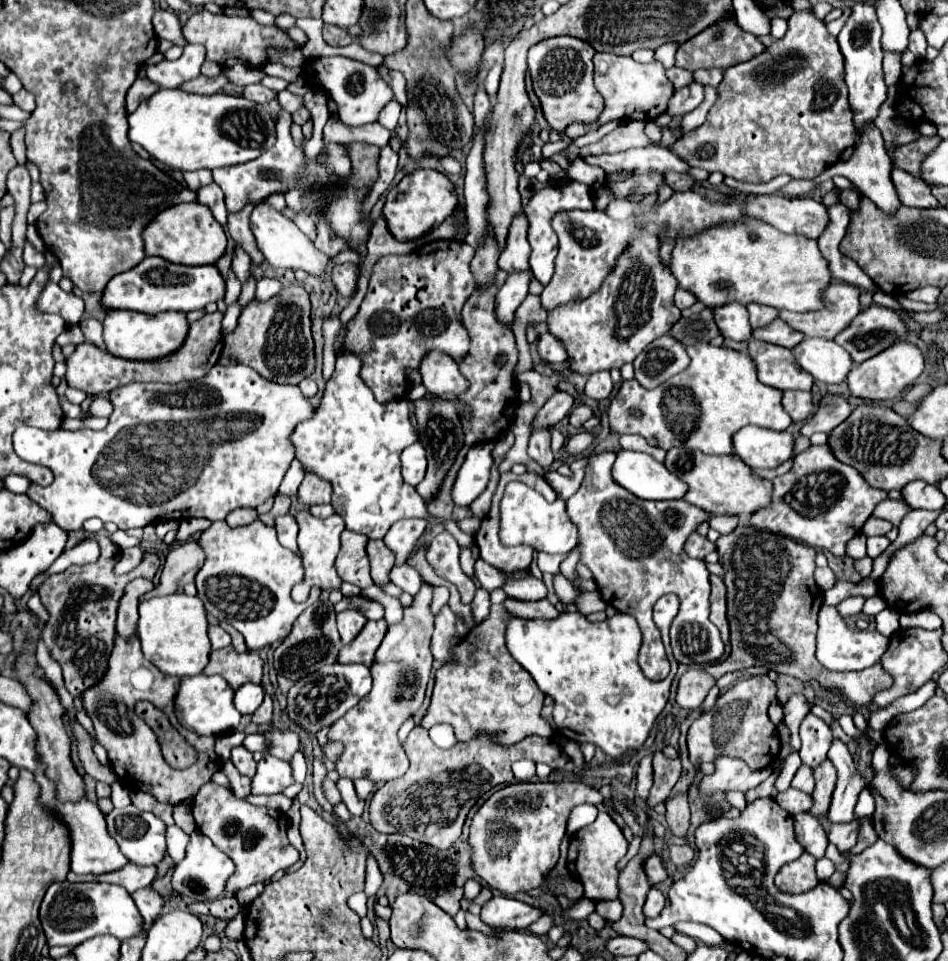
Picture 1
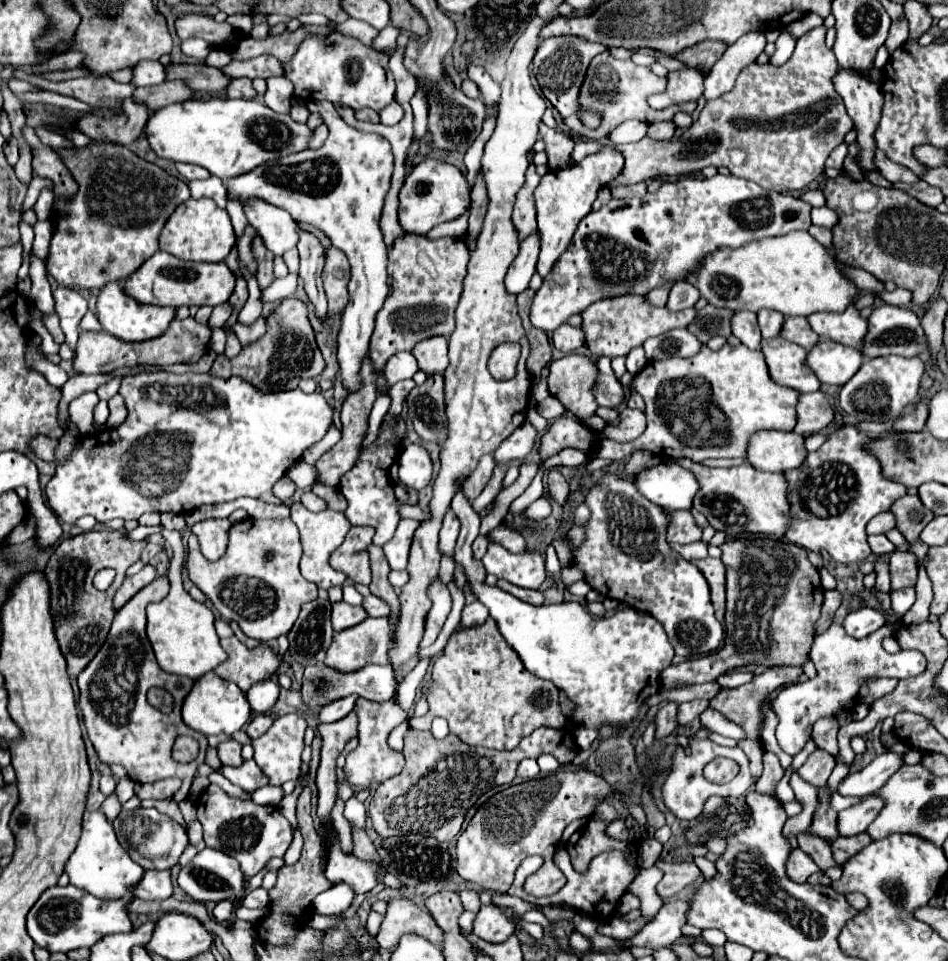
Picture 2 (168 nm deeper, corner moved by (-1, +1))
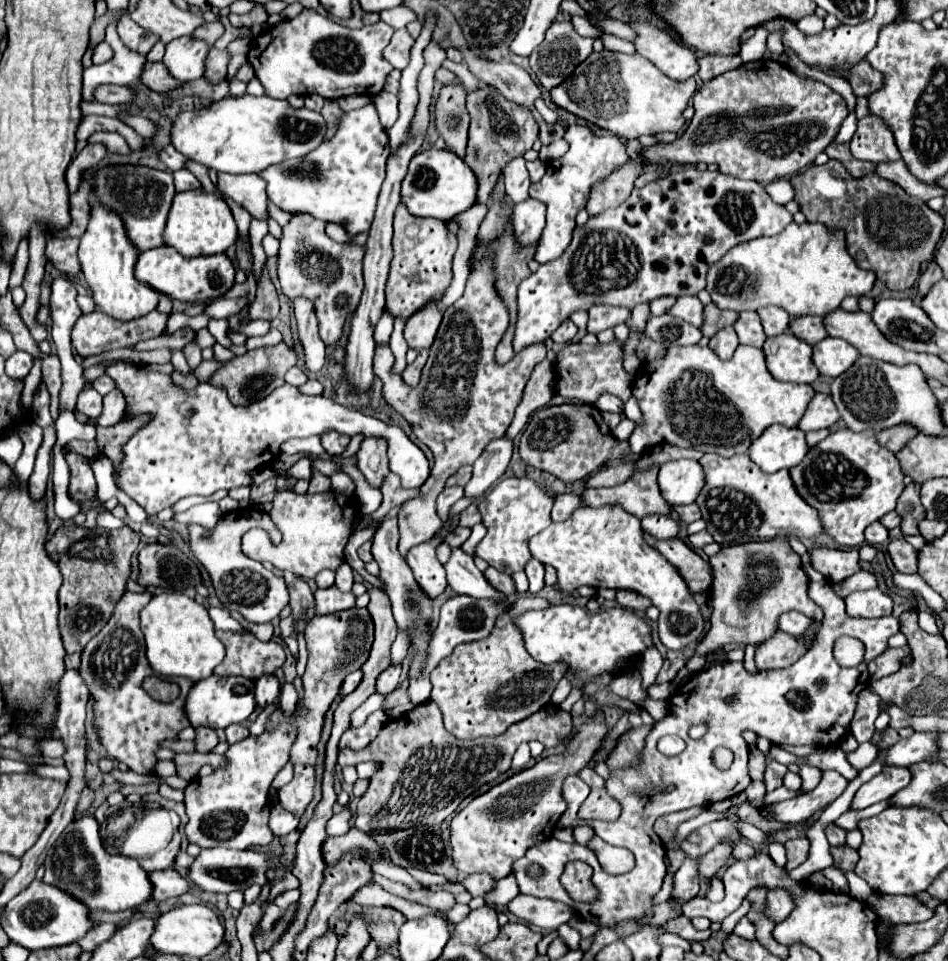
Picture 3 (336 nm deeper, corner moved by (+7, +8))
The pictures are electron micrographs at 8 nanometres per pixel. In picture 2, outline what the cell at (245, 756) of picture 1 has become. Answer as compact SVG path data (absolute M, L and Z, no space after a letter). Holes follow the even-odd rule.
M223 741L217 745L217 757L223 765L241 765L241 745L237 741Z

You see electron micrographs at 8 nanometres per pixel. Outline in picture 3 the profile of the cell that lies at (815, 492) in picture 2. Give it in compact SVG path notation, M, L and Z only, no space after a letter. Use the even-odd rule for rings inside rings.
M835 430L813 446L803 462L789 472L799 496L819 512L823 532L849 548L859 548L865 542L863 530L883 514L895 510L895 502L905 488L895 454L877 442L873 430Z

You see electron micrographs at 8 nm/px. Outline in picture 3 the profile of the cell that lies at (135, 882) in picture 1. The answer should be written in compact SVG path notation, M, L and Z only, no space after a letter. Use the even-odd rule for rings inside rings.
M175 868L167 870L155 870L149 874L153 882L153 898L155 900L167 900L167 898L177 898L189 890L189 880L181 876Z

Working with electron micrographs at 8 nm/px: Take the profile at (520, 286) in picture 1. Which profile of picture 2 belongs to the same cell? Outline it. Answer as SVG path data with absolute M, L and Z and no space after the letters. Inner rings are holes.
M535 231L529 237L525 237L525 241L521 241L519 255L515 257L515 261L511 263L511 267L507 271L505 287L509 293L517 295L529 287L531 275L535 273L537 255L539 255L539 233Z

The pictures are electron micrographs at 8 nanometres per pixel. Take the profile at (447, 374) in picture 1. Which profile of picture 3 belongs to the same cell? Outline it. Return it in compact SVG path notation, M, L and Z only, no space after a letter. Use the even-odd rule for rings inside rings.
M427 306L421 314L413 314L409 322L405 322L405 340L413 350L429 350L435 342L435 334L439 330L443 314L437 306Z

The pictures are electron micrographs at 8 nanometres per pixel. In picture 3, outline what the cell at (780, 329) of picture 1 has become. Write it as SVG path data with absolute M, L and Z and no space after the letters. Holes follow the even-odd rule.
M797 316L797 318L791 318L789 330L791 330L797 338L803 338L805 342L809 342L811 346L817 344L819 340L823 340L823 338L827 336L821 316L819 316L819 318L817 318L817 316Z

